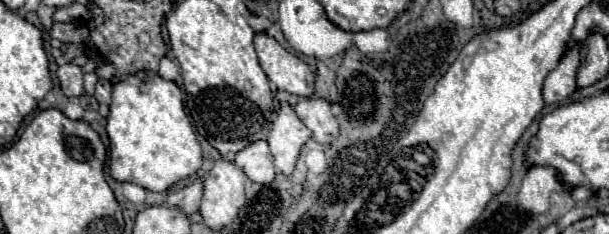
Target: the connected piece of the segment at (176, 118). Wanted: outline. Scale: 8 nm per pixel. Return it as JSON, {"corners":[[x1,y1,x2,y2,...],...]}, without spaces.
{"corners":[[137,72,113,86,111,106,107,116,109,134,109,176,117,182,133,182,151,192,165,192,175,182,195,174,201,168,201,146,191,130,189,118,183,110,183,92,175,82,163,80,153,72]]}

